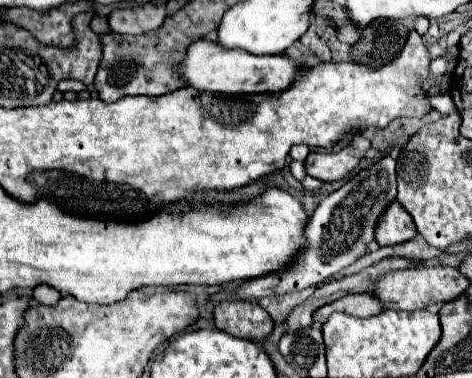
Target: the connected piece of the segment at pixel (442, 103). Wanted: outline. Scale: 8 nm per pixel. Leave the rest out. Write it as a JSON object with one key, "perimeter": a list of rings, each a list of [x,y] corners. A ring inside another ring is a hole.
{"perimeter":[[[434,95],[432,99],[430,99],[430,107],[434,109],[434,111],[440,111],[442,115],[452,115],[452,113],[456,113],[456,105],[454,105],[454,101],[452,101],[452,97],[450,95]]]}

